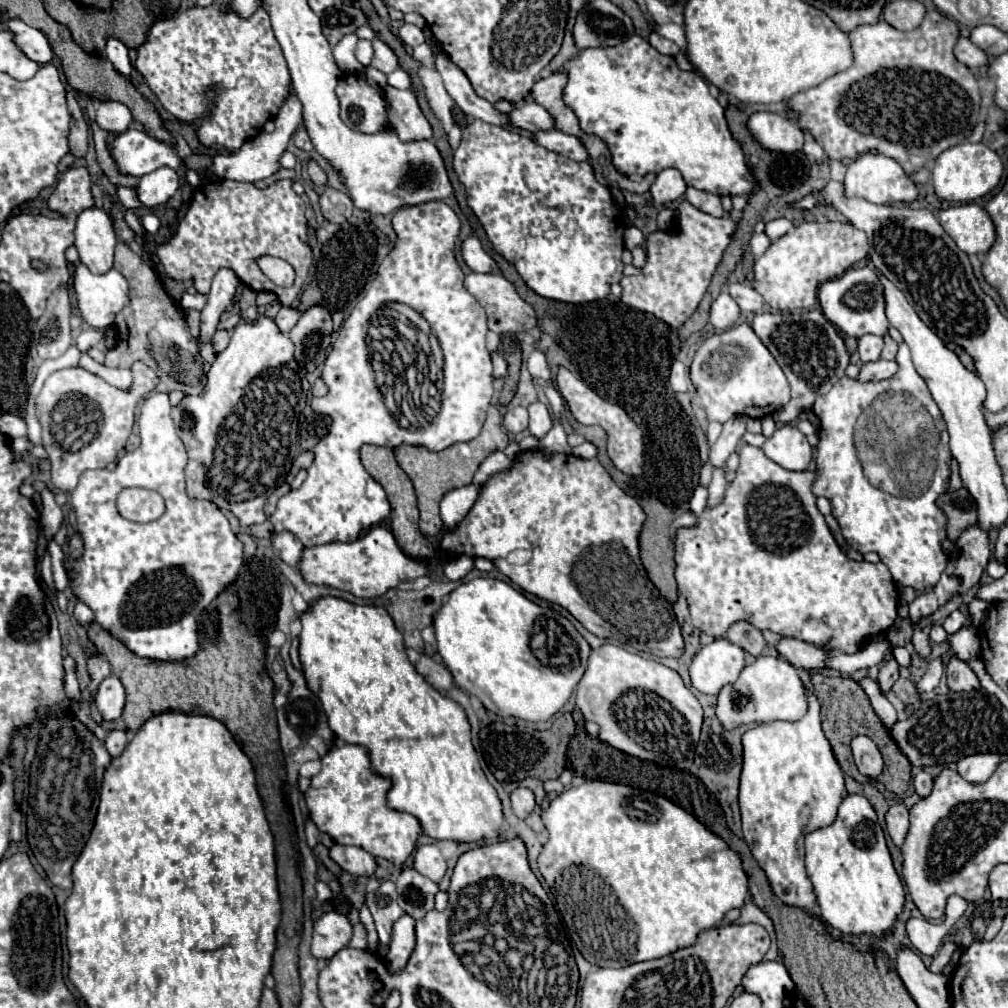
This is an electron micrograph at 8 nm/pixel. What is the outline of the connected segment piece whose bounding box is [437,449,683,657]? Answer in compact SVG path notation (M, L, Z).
M531 449L531 451L521 451L517 453L517 457L513 459L511 467L507 471L495 473L493 477L489 477L481 489L479 489L479 497L475 501L475 505L471 507L471 511L465 515L465 519L451 527L445 529L443 539L441 539L441 549L437 551L437 561L445 559L445 557L459 557L459 555L469 555L469 557L485 557L489 561L493 561L493 565L507 575L513 583L517 583L523 591L537 595L539 599L545 599L549 603L557 603L563 609L567 609L587 631L591 631L597 637L605 637L605 639L615 639L623 645L631 645L637 651L645 651L651 653L655 657L679 657L683 653L683 637L681 637L681 629L679 623L675 621L675 613L673 613L673 605L657 591L657 587L651 583L651 579L647 577L647 571L641 563L639 557L639 535L643 531L643 523L645 523L647 515L641 509L641 505L629 497L621 487L615 485L615 481L611 479L611 475L607 473L607 469L599 463L597 457L591 459L583 459L583 457L575 457L571 453L555 453L555 455L545 455L539 449Z

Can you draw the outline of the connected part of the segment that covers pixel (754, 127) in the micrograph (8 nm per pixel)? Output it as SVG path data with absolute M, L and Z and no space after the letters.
M753 113L749 117L749 129L765 149L781 153L795 153L803 149L801 127L795 121L781 117L777 113Z

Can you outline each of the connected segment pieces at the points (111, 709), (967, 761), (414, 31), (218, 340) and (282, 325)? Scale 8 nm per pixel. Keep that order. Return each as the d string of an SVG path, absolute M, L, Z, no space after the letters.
M109 675L101 681L95 693L95 705L105 721L113 721L121 715L125 705L125 689L115 675Z
M995 751L975 753L975 755L967 755L967 757L959 759L957 771L959 771L961 777L965 777L967 781L981 783L981 781L989 779L989 775L997 769L999 761L1001 761L1001 753L995 753Z
M405 23L405 25L399 29L399 39L401 39L405 45L417 47L417 45L421 45L421 43L425 41L425 35L423 35L423 31L421 31L419 27Z
M215 331L211 343L213 343L215 353L221 353L221 351L229 345L229 333L227 333L227 331Z
M281 307L281 311L277 313L275 321L277 321L277 325L279 325L279 329L283 333L289 333L293 329L293 325L299 321L299 317L301 317L301 309L299 307Z

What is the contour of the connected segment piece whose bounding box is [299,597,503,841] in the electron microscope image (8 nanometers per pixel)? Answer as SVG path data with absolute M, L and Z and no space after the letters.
M321 597L315 603L309 605L309 609L305 613L301 613L301 625L303 631L299 635L299 659L301 659L301 669L305 679L319 679L319 699L323 703L323 709L327 713L329 719L329 727L333 729L335 735L339 735L341 741L345 743L357 743L357 745L365 745L369 749L371 755L371 767L373 771L377 771L383 777L389 777L393 781L393 787L387 793L387 805L391 809L397 811L405 811L405 813L413 813L421 825L423 825L423 833L433 837L433 839L451 839L451 841L479 841L479 839L493 839L497 837L499 831L499 823L503 821L503 813L501 813L501 801L493 789L493 785L487 781L485 773L481 771L481 765L477 761L477 753L471 745L471 729L469 729L469 721L465 717L465 711L461 705L457 705L455 701L443 697L439 691L435 691L413 667L413 663L409 661L407 653L405 653L405 645L403 645L403 637L397 631L393 619L389 617L389 613L383 607L373 607L373 605L353 605L345 599L339 597Z

